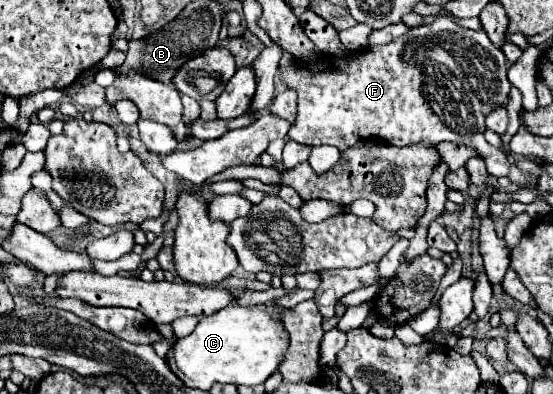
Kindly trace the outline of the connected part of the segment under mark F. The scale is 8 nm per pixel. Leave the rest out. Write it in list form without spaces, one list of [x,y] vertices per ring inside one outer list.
[[[441,16],[429,26],[409,28],[409,32],[405,32],[401,38],[385,46],[371,46],[347,58],[321,56],[321,60],[313,62],[311,66],[295,64],[291,70],[281,70],[281,80],[287,88],[297,90],[299,94],[299,112],[289,130],[291,140],[299,144],[331,144],[339,150],[347,150],[369,138],[381,138],[391,146],[433,146],[447,140],[475,148],[485,160],[487,170],[497,178],[507,176],[513,184],[525,188],[535,188],[537,184],[531,174],[511,166],[505,154],[485,140],[485,118],[493,108],[507,106],[511,82],[507,80],[507,58],[503,50],[497,48],[483,30],[467,30],[455,24],[451,18]]]

